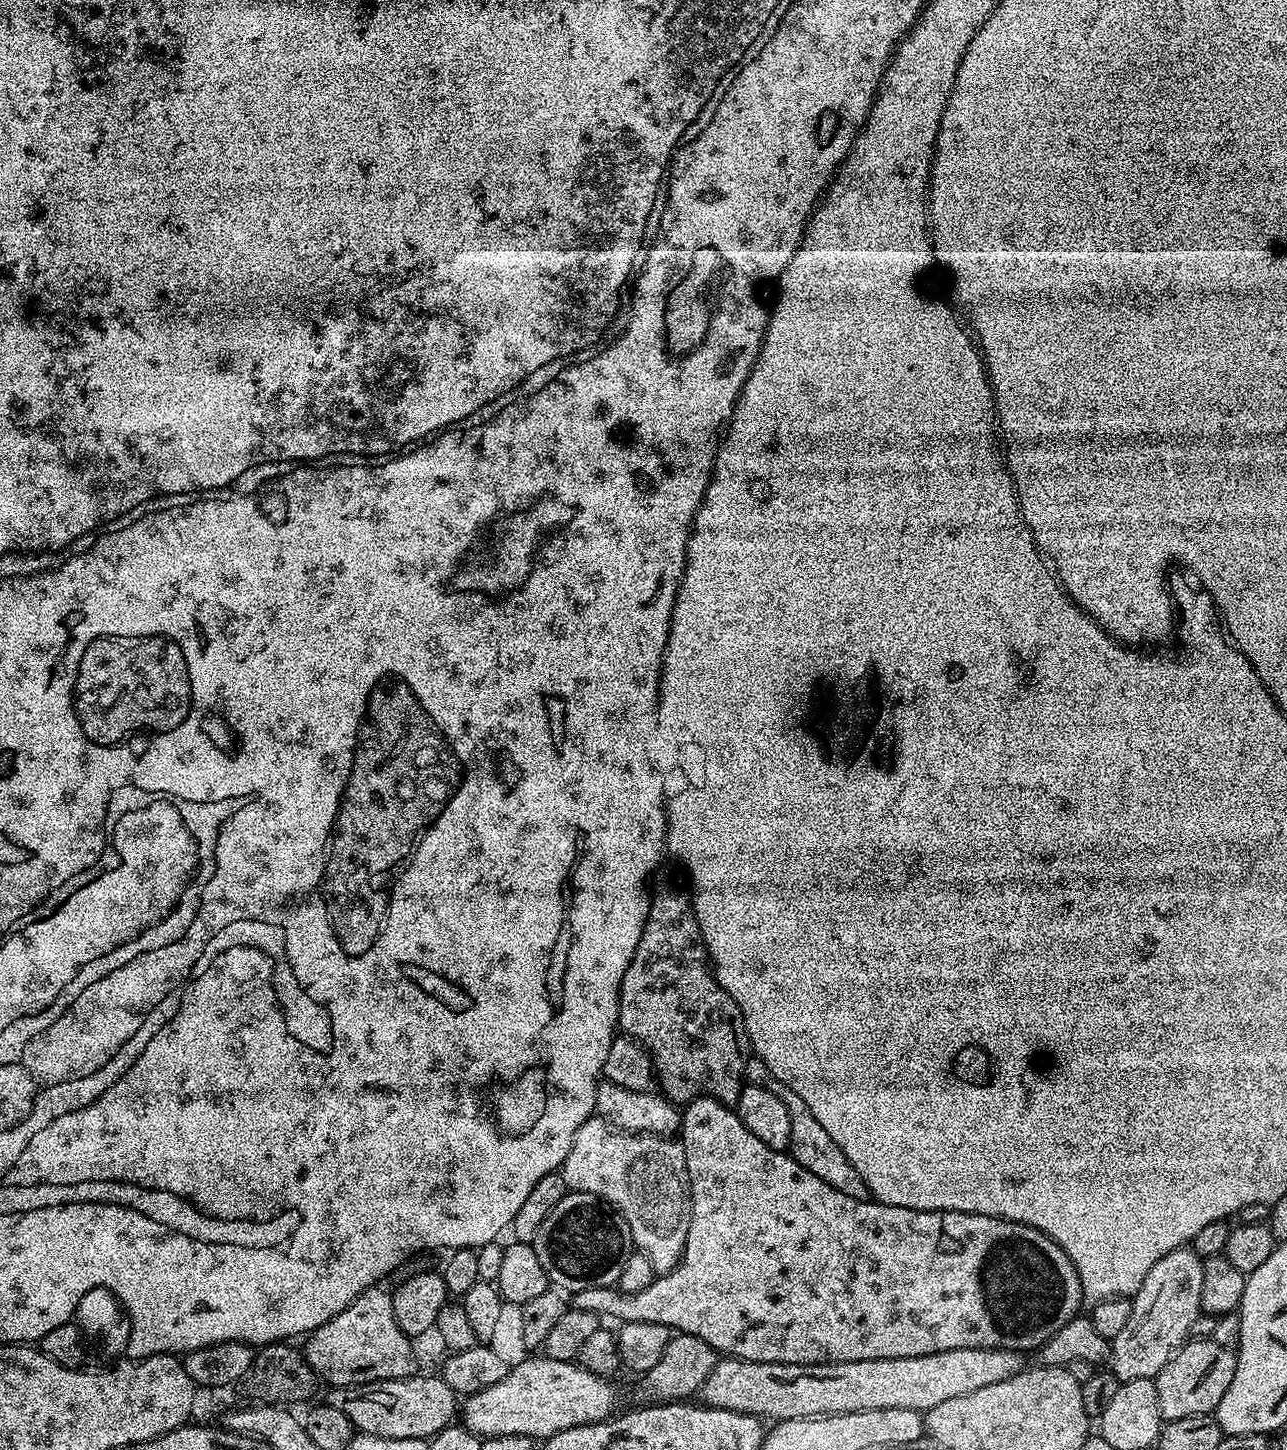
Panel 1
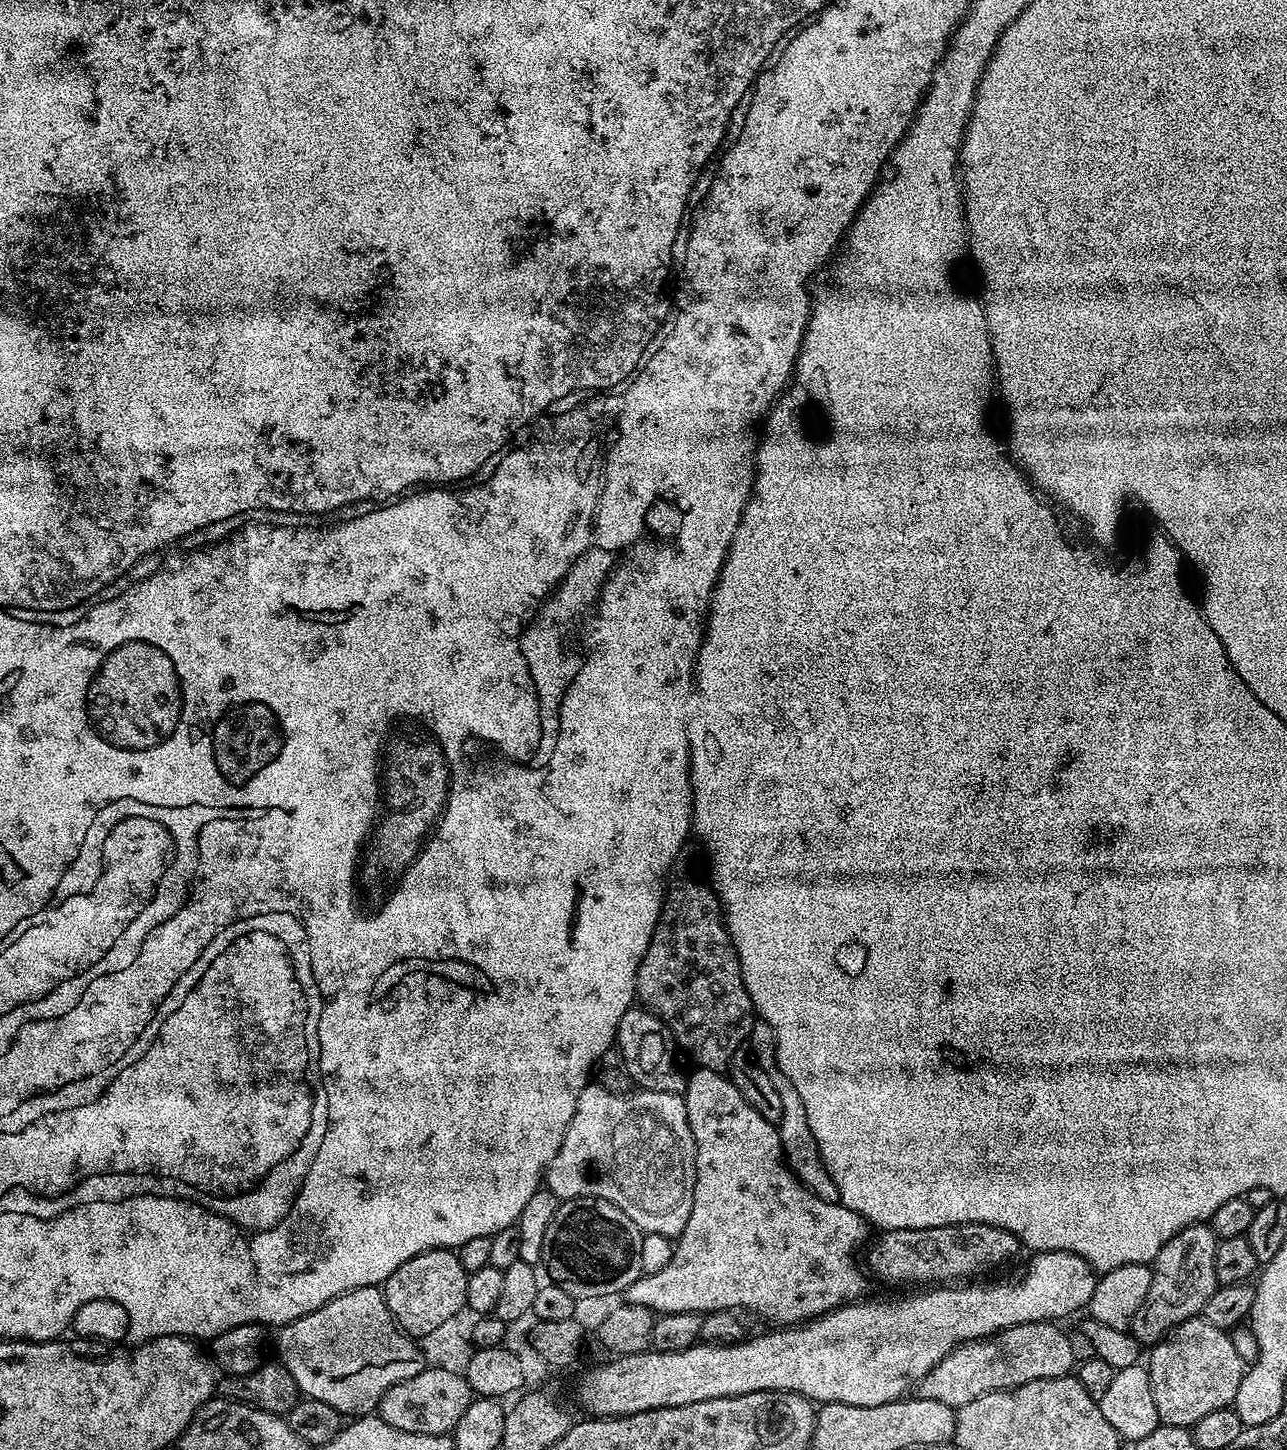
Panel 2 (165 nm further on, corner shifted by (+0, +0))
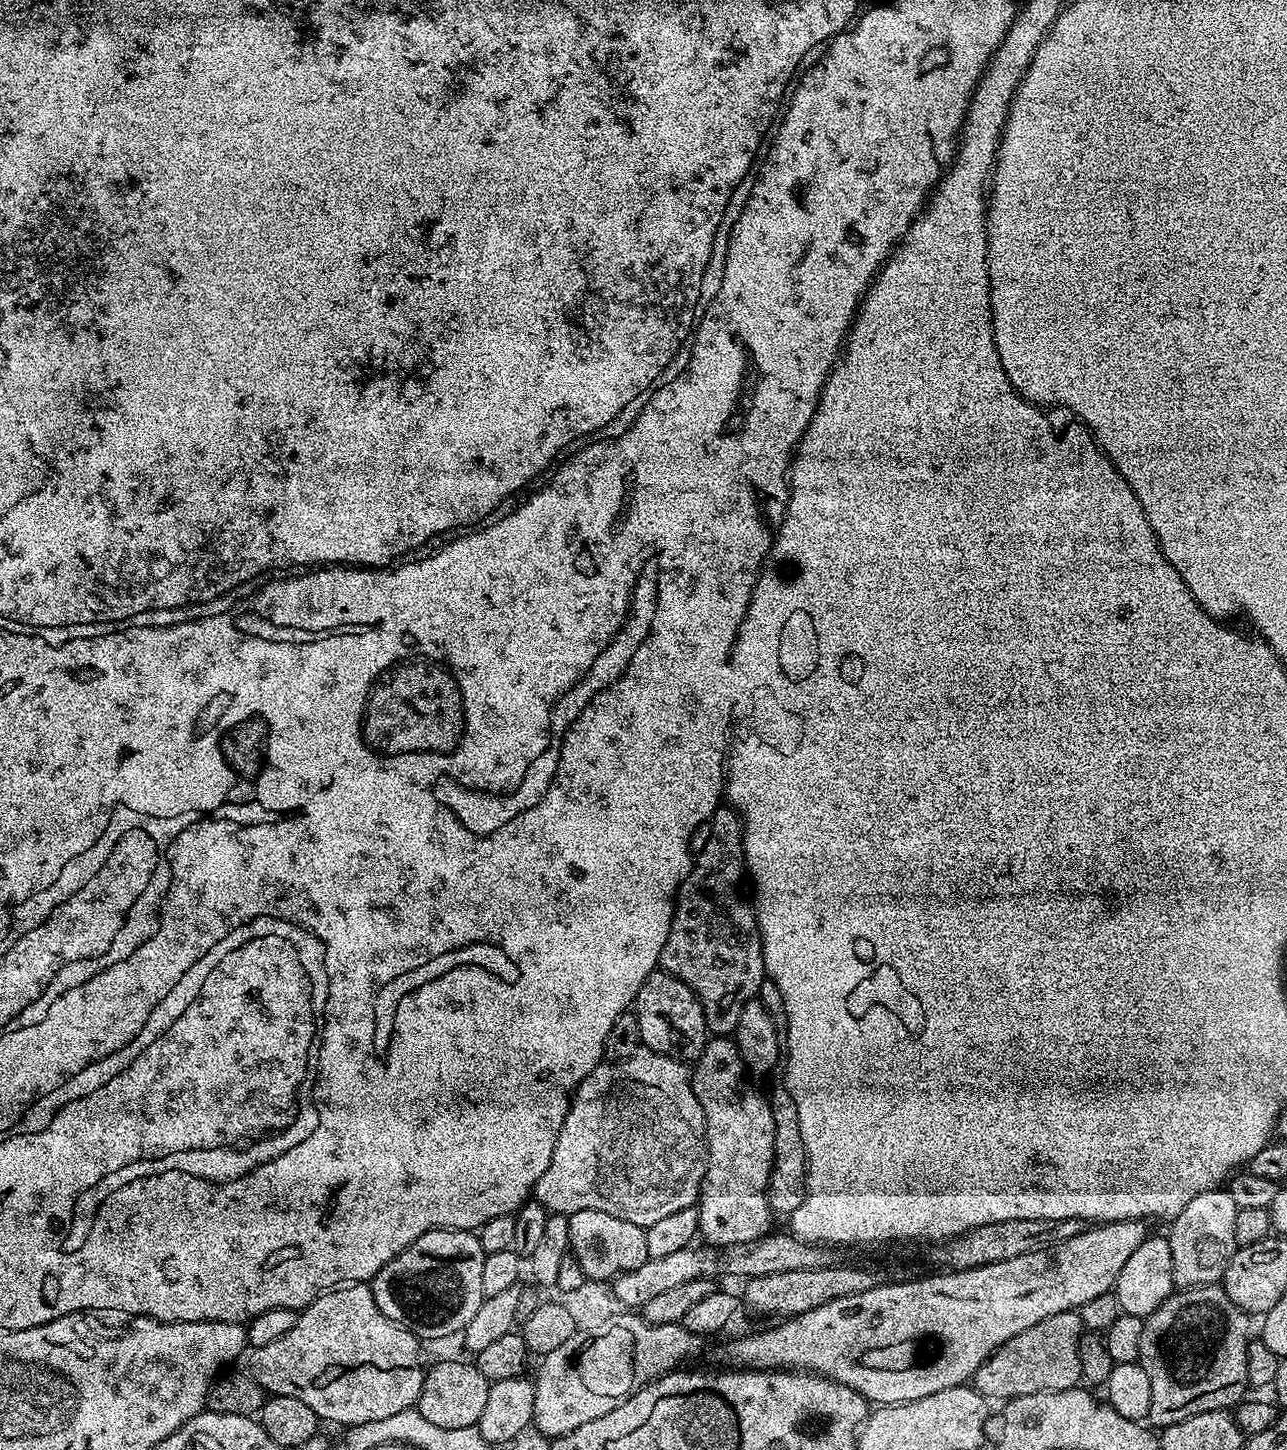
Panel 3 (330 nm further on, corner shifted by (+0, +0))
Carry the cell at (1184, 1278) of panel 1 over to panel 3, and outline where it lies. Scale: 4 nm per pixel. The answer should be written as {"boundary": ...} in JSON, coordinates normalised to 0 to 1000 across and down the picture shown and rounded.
{"boundary":[[[950,819],[925,826],[915,839],[910,839],[911,848],[906,850],[909,857],[909,865],[912,867],[912,886],[915,889],[932,888],[951,882],[951,877],[956,868],[960,864],[959,826]]]}

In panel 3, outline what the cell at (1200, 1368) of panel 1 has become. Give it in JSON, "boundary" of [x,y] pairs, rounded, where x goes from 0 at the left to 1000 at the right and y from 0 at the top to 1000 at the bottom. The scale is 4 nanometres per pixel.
{"boundary":[[[947,885],[911,890],[908,897],[890,910],[884,940],[894,950],[892,979],[899,986],[904,986],[912,983],[912,981],[928,978],[928,975],[956,972],[967,965],[967,959],[971,957],[968,948],[968,931],[971,923],[970,910],[970,906],[959,901]]]}

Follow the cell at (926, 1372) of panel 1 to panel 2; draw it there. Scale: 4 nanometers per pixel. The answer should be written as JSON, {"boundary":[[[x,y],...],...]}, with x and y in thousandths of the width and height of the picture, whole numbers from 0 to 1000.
{"boundary":[[[807,910],[780,916],[761,924],[751,924],[715,951],[710,957],[711,962],[716,966],[732,967],[742,972],[751,970],[751,967],[757,967],[757,964],[763,964],[763,961],[781,960],[797,956],[797,953],[829,949],[837,939],[831,931],[831,919],[824,915],[823,912]]]}

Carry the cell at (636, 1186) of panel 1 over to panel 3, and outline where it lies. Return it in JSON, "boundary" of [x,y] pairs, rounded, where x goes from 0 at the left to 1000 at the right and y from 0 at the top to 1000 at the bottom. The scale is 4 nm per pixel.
{"boundary":[[[495,724],[483,731],[468,732],[462,738],[458,738],[455,743],[452,743],[452,746],[444,754],[441,768],[434,782],[434,788],[430,788],[430,799],[427,799],[427,804],[424,804],[424,810],[418,812],[415,825],[427,837],[444,837],[449,834],[468,834],[471,837],[477,837],[477,840],[486,840],[486,843],[493,843],[497,847],[502,848],[514,840],[517,840],[517,837],[524,837],[524,834],[537,833],[543,828],[544,816],[547,814],[549,803],[550,791],[547,787],[547,769],[545,763],[538,751],[535,734],[531,731],[524,731],[510,726]]]}

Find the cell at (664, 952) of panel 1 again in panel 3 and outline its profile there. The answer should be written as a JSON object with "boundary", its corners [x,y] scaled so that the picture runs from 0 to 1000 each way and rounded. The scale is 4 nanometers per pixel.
{"boundary":[[[560,556],[550,566],[549,573],[550,577],[548,578],[545,585],[543,583],[535,605],[528,609],[528,612],[525,615],[521,644],[517,644],[517,652],[514,652],[512,667],[524,674],[533,677],[533,680],[536,680],[536,683],[541,685],[551,712],[568,715],[573,708],[577,694],[580,694],[580,691],[590,685],[591,678],[595,674],[595,671],[587,630],[579,613],[578,615],[575,613],[575,609],[579,609],[580,607],[578,566],[571,557]]]}

